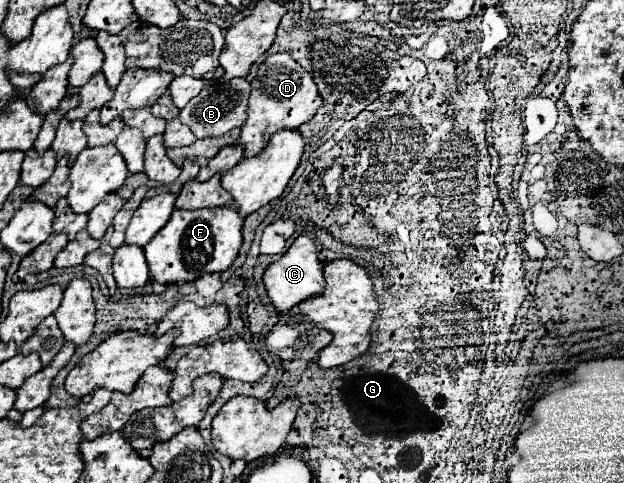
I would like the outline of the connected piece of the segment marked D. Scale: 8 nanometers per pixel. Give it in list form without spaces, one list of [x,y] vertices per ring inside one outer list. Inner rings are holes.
[[[276,53],[266,57],[252,81],[248,119],[242,125],[242,135],[238,139],[238,143],[246,149],[244,157],[258,155],[278,129],[298,129],[302,123],[314,117],[320,105],[322,97],[316,89],[316,83],[302,65],[298,65],[288,53]]]

